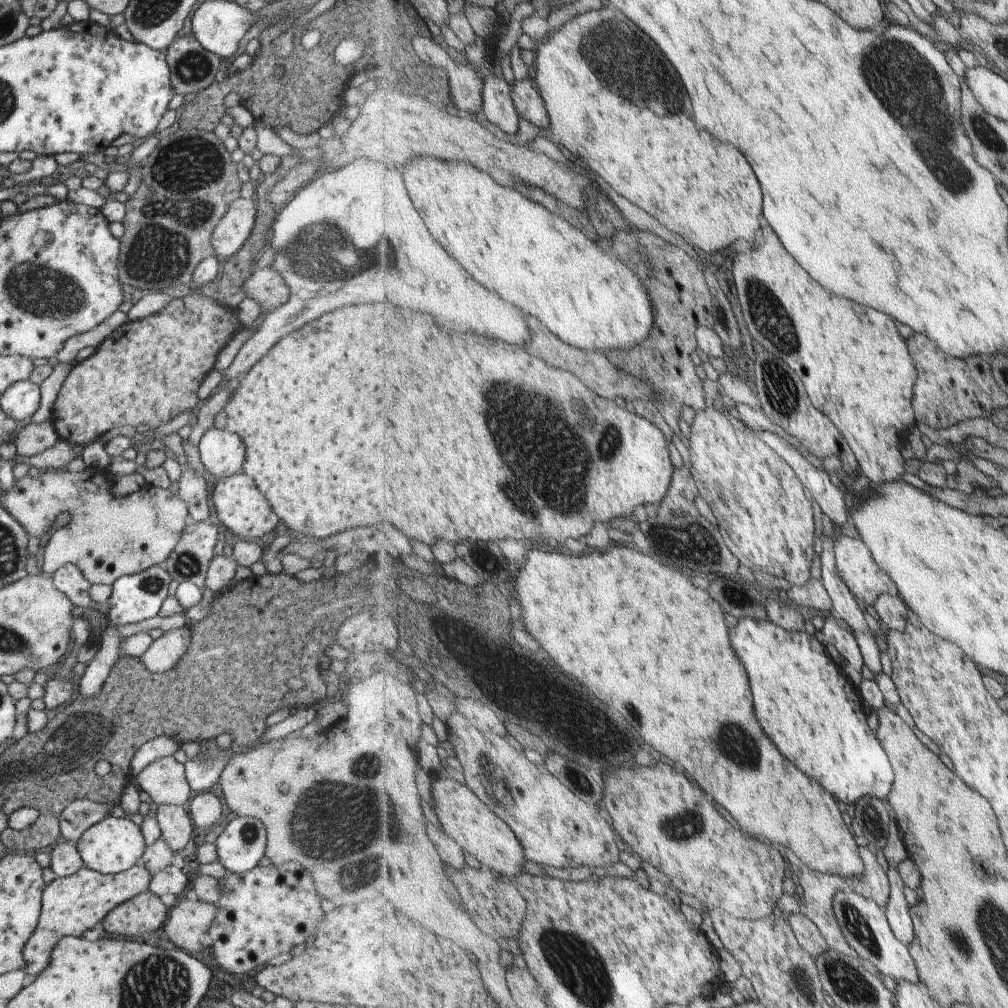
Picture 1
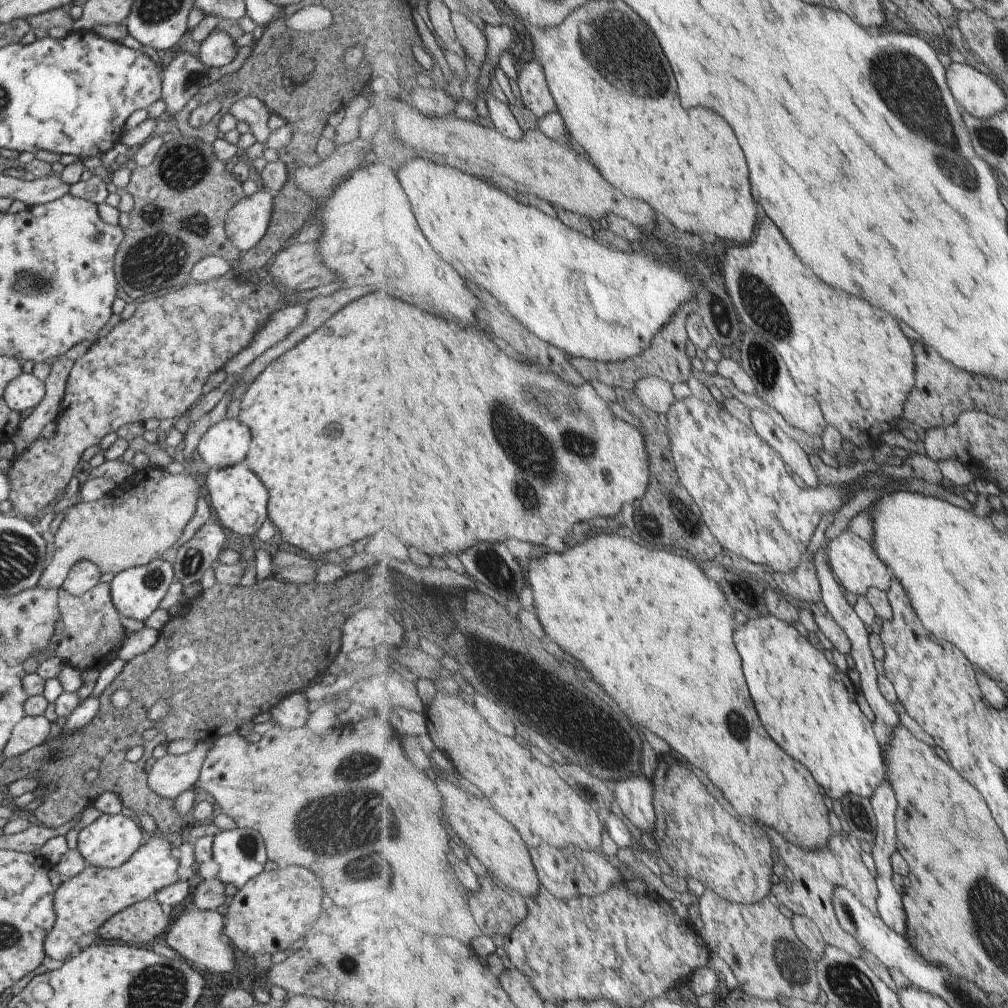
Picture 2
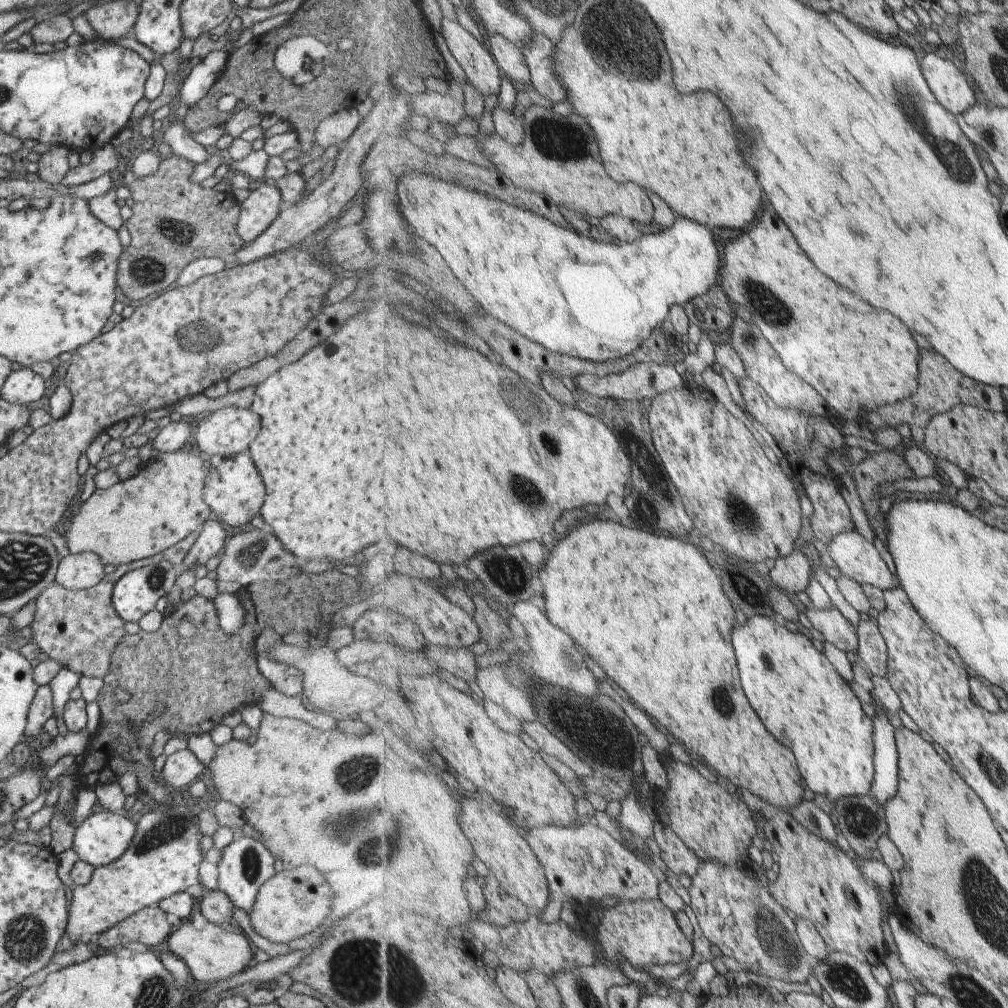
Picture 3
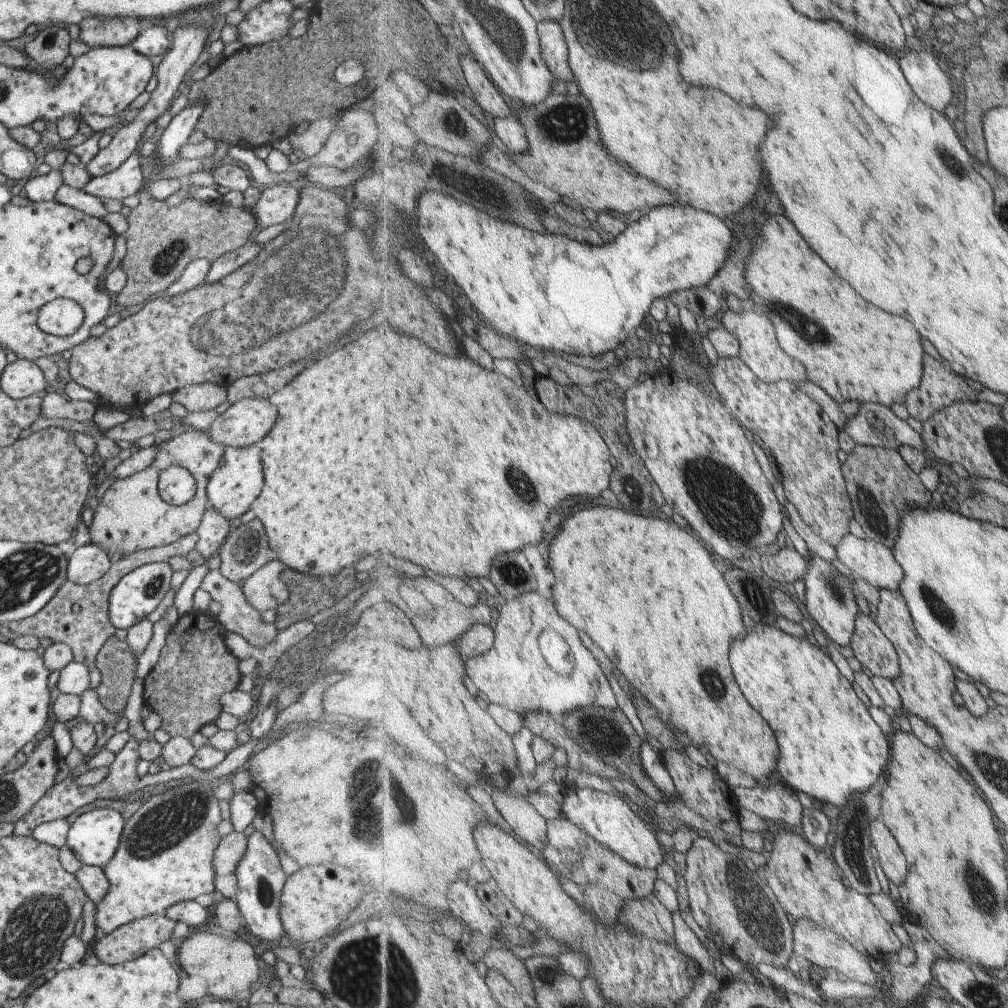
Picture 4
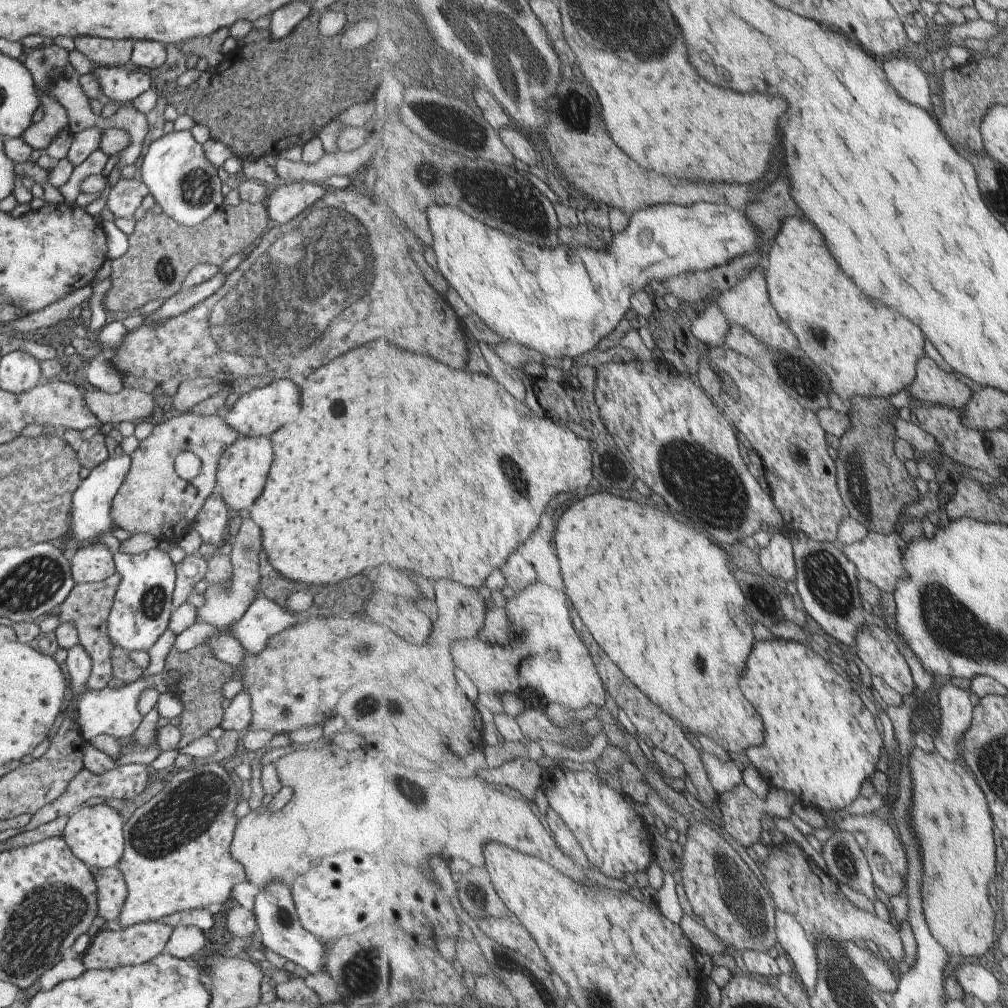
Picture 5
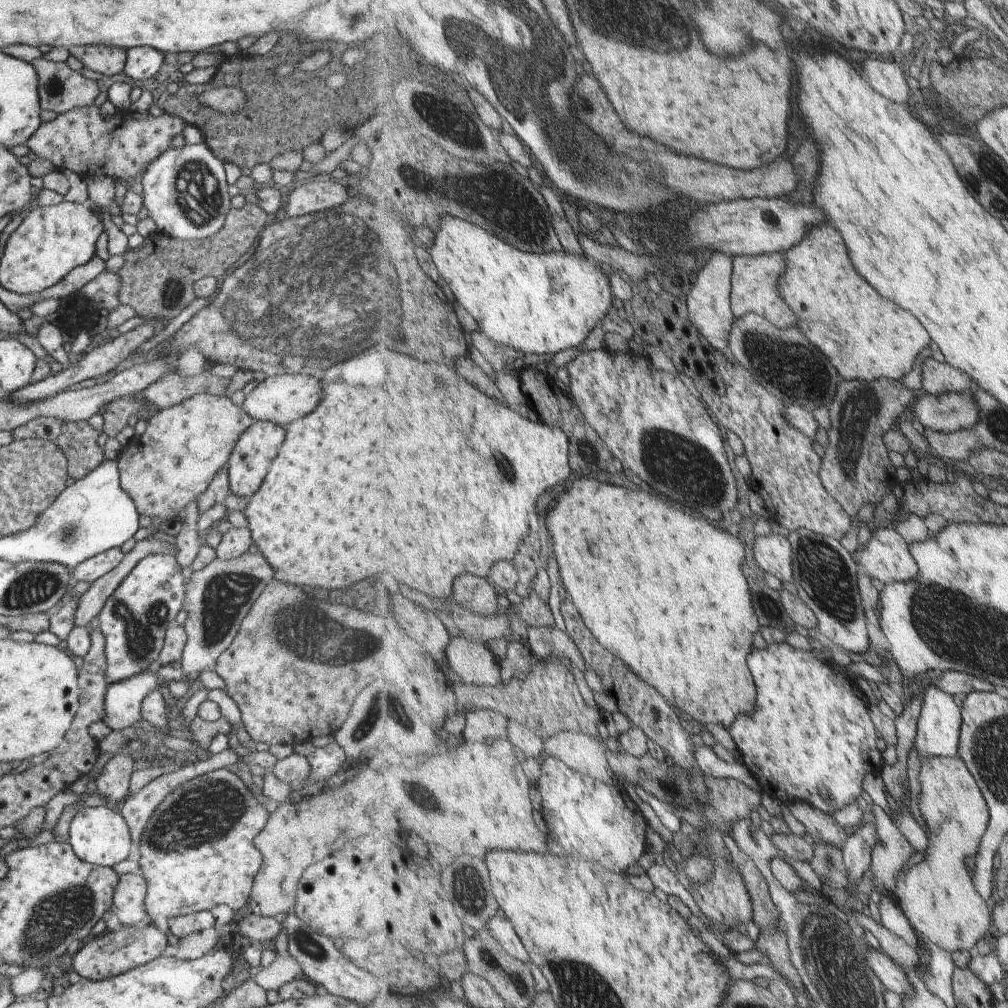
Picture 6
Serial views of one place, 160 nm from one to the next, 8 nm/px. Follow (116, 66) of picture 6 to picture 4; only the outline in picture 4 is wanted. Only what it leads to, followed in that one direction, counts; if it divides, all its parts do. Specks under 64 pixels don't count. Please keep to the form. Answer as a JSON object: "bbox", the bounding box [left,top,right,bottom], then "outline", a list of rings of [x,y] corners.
{"bbox":[79,18,139,47],"outline":[[[87,18],[79,24],[79,40],[91,47],[114,47],[129,45],[139,32],[139,22],[135,18]]]}

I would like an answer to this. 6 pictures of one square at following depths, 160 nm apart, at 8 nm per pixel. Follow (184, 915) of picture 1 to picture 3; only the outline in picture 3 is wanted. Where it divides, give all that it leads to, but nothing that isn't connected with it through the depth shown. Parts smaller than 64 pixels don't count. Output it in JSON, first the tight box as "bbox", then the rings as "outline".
{"bbox":[166,919,252,982],"outline":[[[185,919],[166,939],[169,952],[187,966],[195,982],[223,982],[223,979],[242,972],[252,958],[249,940],[243,932],[236,928],[225,932],[221,926],[209,922],[195,926],[193,920]]]}

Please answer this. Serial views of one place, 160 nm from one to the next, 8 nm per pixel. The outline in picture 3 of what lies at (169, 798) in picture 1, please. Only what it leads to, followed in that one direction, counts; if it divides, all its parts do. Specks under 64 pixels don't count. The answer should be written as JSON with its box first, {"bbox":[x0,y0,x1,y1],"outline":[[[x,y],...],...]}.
{"bbox":[159,748,204,790],"outline":[[[185,748],[177,750],[170,756],[162,757],[163,762],[159,767],[161,781],[172,790],[184,790],[194,780],[198,779],[204,766],[197,762],[193,754]]]}

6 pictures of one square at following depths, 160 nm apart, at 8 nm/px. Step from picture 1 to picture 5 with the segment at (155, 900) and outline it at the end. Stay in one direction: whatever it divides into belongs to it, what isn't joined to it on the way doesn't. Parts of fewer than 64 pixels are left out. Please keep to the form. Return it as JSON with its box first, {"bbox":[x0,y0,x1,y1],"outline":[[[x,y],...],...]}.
{"bbox":[80,921,172,969],"outline":[[[151,921],[132,924],[117,931],[100,929],[91,939],[85,951],[80,955],[83,966],[89,969],[109,969],[118,966],[140,965],[155,958],[167,942],[172,926],[163,921]]]}

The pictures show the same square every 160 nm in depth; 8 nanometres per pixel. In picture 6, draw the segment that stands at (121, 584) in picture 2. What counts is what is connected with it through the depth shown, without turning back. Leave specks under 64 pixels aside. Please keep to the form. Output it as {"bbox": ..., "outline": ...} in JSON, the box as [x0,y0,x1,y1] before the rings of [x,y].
{"bbox":[95,553,184,688],"outline":[[[149,553],[135,562],[135,566],[132,566],[117,588],[105,600],[95,618],[95,623],[103,635],[105,676],[109,688],[111,684],[119,683],[121,679],[147,669],[147,664],[157,658],[164,641],[164,632],[170,624],[175,622],[176,614],[182,608],[184,587],[181,569],[173,554]]]}

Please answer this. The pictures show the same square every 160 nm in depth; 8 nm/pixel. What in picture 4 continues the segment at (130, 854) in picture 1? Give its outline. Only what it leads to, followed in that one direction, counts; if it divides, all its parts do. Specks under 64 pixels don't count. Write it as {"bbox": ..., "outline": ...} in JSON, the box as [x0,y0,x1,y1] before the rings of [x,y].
{"bbox":[66,809,124,869],"outline":[[[113,809],[89,810],[70,825],[66,846],[83,865],[103,869],[118,849],[124,821]]]}

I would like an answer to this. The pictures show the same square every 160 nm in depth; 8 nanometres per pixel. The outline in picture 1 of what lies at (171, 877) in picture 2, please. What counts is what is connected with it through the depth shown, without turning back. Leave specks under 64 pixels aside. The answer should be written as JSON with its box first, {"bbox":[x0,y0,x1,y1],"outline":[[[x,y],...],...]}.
{"bbox":[23,863,152,985],"outline":[[[136,863],[128,870],[118,874],[99,874],[99,872],[82,867],[70,876],[49,882],[43,888],[37,926],[23,946],[24,970],[27,972],[25,985],[34,982],[37,974],[49,962],[51,950],[59,942],[59,938],[63,938],[63,936],[81,937],[86,930],[94,929],[115,906],[145,892],[152,873],[141,863]]]}

